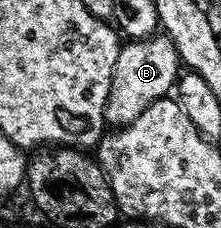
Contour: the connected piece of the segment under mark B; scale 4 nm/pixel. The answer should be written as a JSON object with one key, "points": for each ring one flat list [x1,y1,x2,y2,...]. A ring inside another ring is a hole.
{"points":[[166,36,125,41,118,52,118,60,114,60,110,92,106,96,104,109,105,123,109,127,119,128,138,120,150,104,165,97,175,87,181,66,174,44]]}

